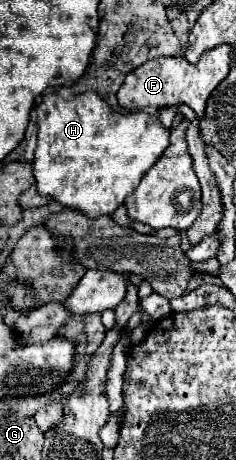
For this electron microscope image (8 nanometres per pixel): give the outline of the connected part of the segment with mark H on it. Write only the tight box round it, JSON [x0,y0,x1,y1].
[33,91,169,219]

